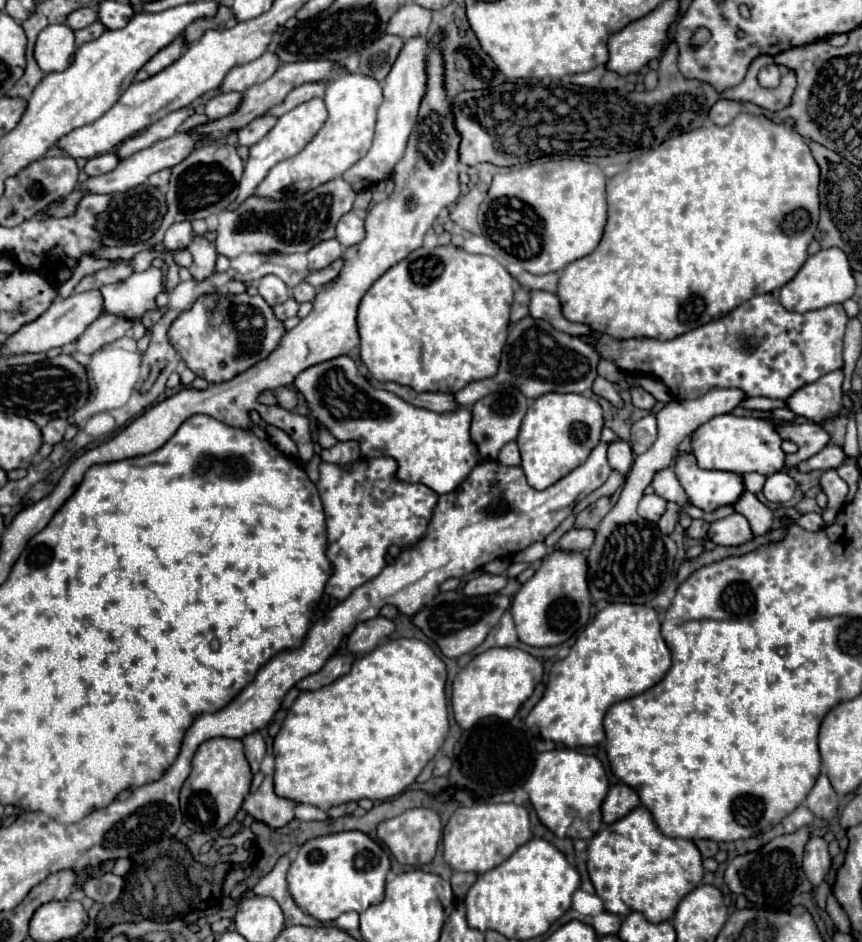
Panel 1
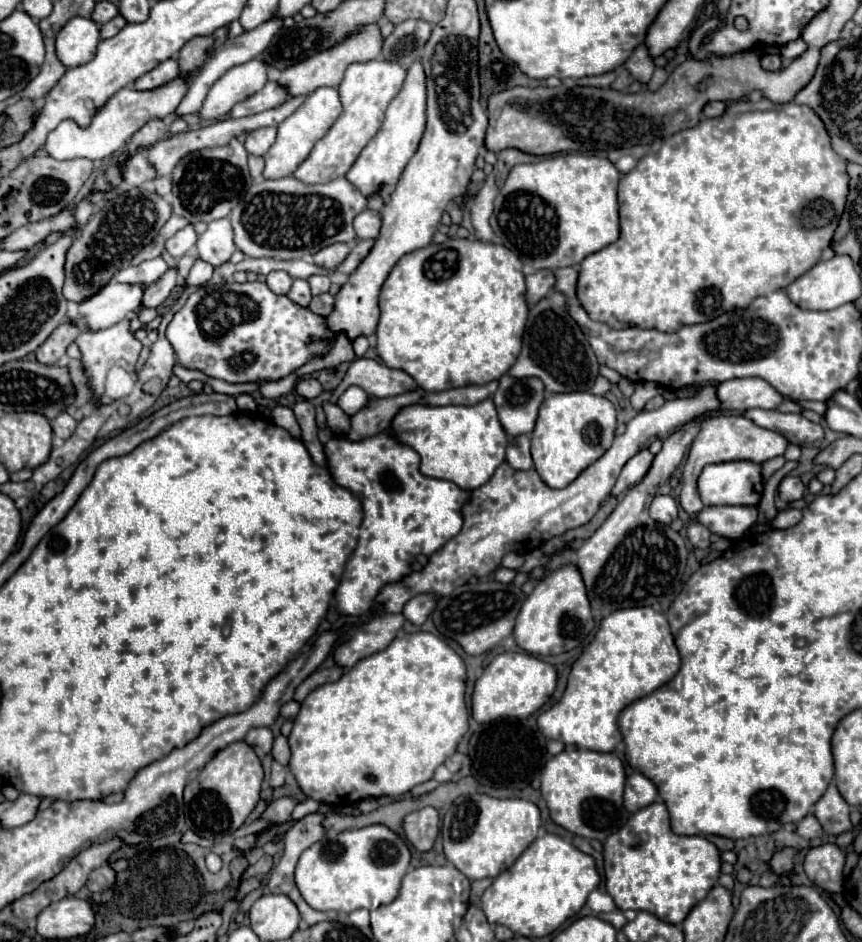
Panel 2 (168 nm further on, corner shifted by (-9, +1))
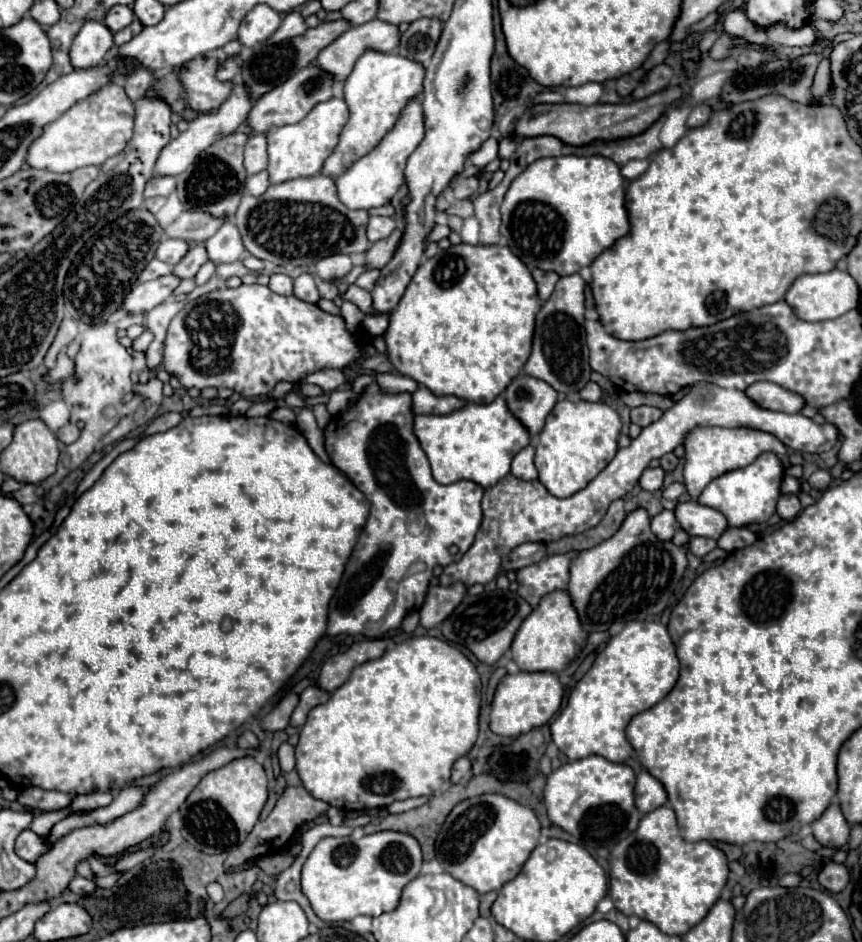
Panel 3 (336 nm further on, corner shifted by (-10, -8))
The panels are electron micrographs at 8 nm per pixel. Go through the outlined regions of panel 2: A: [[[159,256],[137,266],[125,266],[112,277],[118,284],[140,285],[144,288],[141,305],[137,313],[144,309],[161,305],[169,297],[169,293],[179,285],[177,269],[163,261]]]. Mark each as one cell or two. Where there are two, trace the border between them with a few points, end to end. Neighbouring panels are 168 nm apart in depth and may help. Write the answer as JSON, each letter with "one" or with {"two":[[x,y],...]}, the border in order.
{"A":{"two":[[171,267],[158,280],[144,289]]}}

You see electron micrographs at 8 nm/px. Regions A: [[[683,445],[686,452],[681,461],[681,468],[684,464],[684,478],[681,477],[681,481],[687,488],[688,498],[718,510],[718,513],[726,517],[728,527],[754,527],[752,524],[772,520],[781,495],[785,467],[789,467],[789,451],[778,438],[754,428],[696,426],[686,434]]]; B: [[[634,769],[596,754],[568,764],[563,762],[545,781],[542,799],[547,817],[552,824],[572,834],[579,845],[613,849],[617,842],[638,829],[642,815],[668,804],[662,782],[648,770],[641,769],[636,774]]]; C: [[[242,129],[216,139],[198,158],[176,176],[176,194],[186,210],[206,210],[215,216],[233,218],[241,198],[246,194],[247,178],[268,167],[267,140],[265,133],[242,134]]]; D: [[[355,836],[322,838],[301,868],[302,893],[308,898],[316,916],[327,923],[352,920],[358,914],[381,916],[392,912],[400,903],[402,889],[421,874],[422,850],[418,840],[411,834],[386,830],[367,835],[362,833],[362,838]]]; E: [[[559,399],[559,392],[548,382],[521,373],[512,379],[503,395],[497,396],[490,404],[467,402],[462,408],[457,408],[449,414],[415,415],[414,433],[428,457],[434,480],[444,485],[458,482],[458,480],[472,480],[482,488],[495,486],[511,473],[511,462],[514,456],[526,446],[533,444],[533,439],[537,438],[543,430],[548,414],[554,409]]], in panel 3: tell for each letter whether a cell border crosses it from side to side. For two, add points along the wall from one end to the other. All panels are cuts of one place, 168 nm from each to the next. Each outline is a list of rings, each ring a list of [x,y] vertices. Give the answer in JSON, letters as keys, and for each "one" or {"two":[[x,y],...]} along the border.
{"A":{"two":[[785,466],[772,451],[764,451],[747,465],[715,477],[698,494],[697,500]]},"B":{"two":[[636,774],[633,789],[634,802],[642,814]]},"C":{"two":[[249,134],[242,152],[242,164],[247,177]]},"D":"one","E":{"two":[[503,394],[507,407],[533,438]]}}

